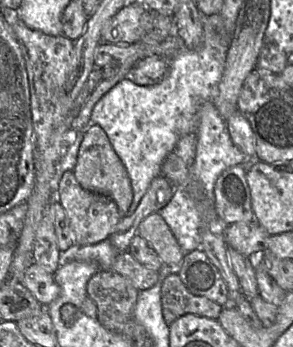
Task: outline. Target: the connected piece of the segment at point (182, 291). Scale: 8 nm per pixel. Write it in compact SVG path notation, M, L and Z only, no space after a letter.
M169 274L161 286L162 315L167 325L184 314L218 319L223 307L206 297L192 294L178 274Z

